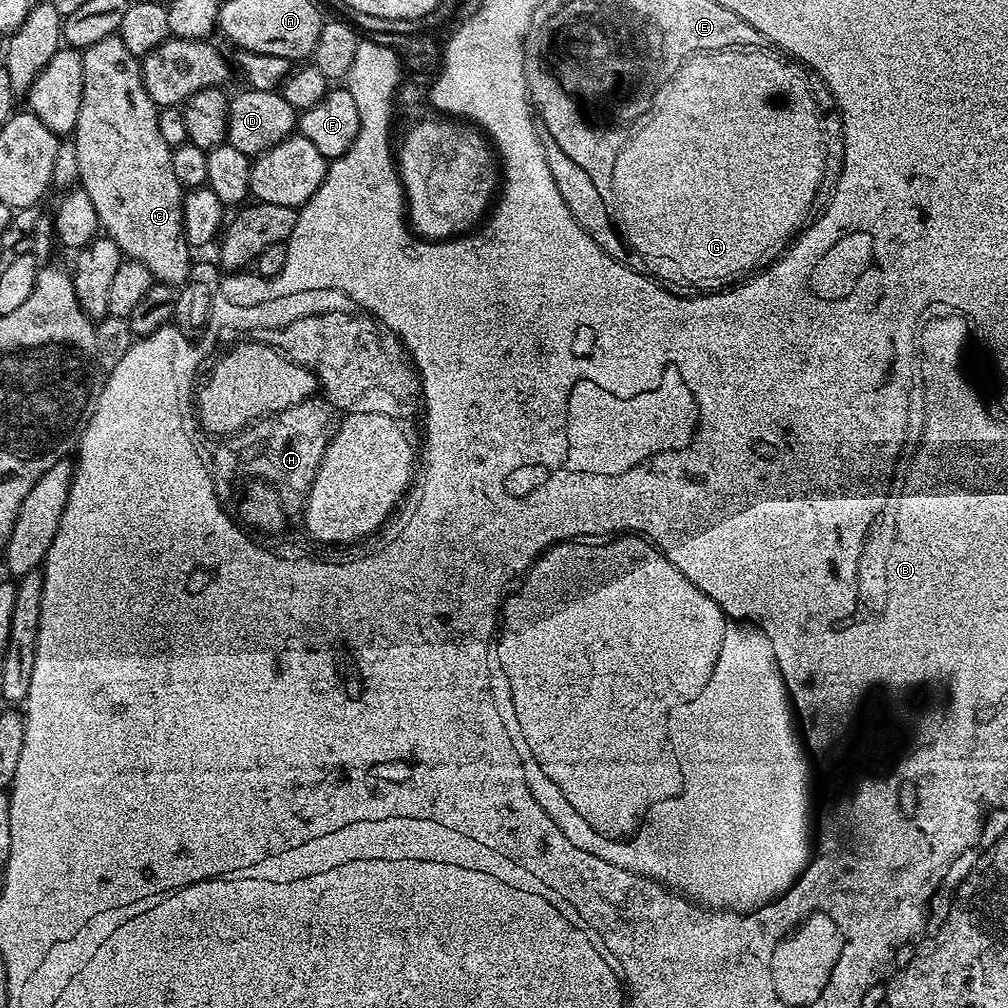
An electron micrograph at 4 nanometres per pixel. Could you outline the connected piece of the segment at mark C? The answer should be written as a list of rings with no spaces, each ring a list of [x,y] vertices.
[[[119,35],[94,42],[83,49],[82,55],[82,106],[78,110],[74,133],[80,171],[79,187],[88,195],[90,202],[94,202],[101,229],[120,247],[127,259],[145,264],[159,283],[184,284],[194,263],[193,257],[188,257],[190,249],[184,236],[185,189],[181,188],[178,178],[174,178],[172,149],[158,130],[160,113],[150,94],[146,94],[146,86],[140,77],[140,60],[126,50]]]

